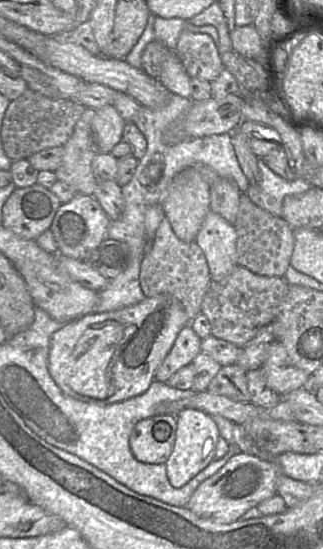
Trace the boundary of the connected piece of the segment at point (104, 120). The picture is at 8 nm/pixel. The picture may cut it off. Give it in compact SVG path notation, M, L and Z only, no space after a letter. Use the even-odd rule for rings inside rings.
M112 106L97 109L92 120L92 133L99 153L109 153L122 139L125 120Z

